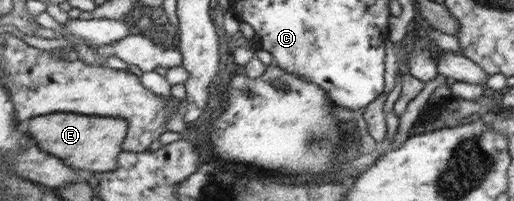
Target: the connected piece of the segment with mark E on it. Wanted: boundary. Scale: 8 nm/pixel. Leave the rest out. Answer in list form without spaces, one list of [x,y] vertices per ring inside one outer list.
[[[54,113],[30,122],[30,136],[36,138],[38,146],[58,158],[68,166],[92,172],[112,171],[118,165],[118,152],[123,146],[129,124],[126,119],[88,116],[73,113]]]

